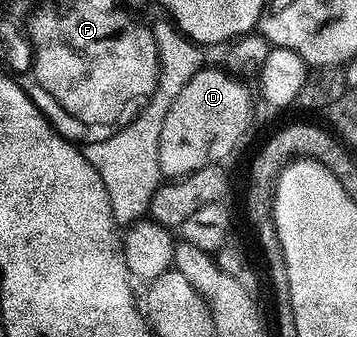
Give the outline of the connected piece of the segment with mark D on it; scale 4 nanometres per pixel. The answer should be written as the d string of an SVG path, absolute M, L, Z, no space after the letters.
M205 65L183 85L167 113L159 138L162 176L190 175L232 153L233 146L249 127L249 91L241 83L244 82L228 70Z

